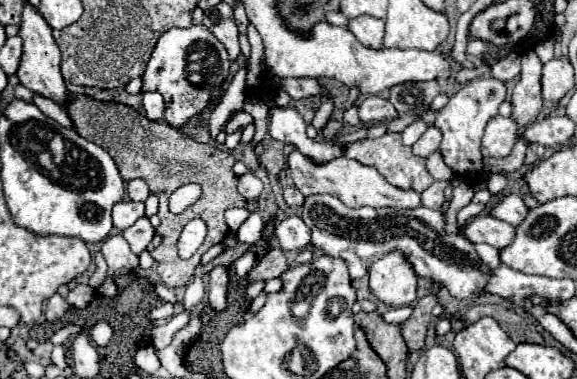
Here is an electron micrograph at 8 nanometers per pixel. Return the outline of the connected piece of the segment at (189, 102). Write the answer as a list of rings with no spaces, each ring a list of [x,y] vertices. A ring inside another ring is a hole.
[[[192,25],[188,29],[170,29],[166,31],[158,43],[156,49],[146,65],[146,71],[142,75],[142,93],[158,91],[166,101],[164,121],[176,129],[190,123],[192,117],[198,117],[208,107],[208,99],[216,87],[222,87],[230,79],[230,59],[224,49],[224,45],[204,27],[204,25]],[[190,73],[200,73],[206,79],[206,85],[192,85],[188,81]]]

